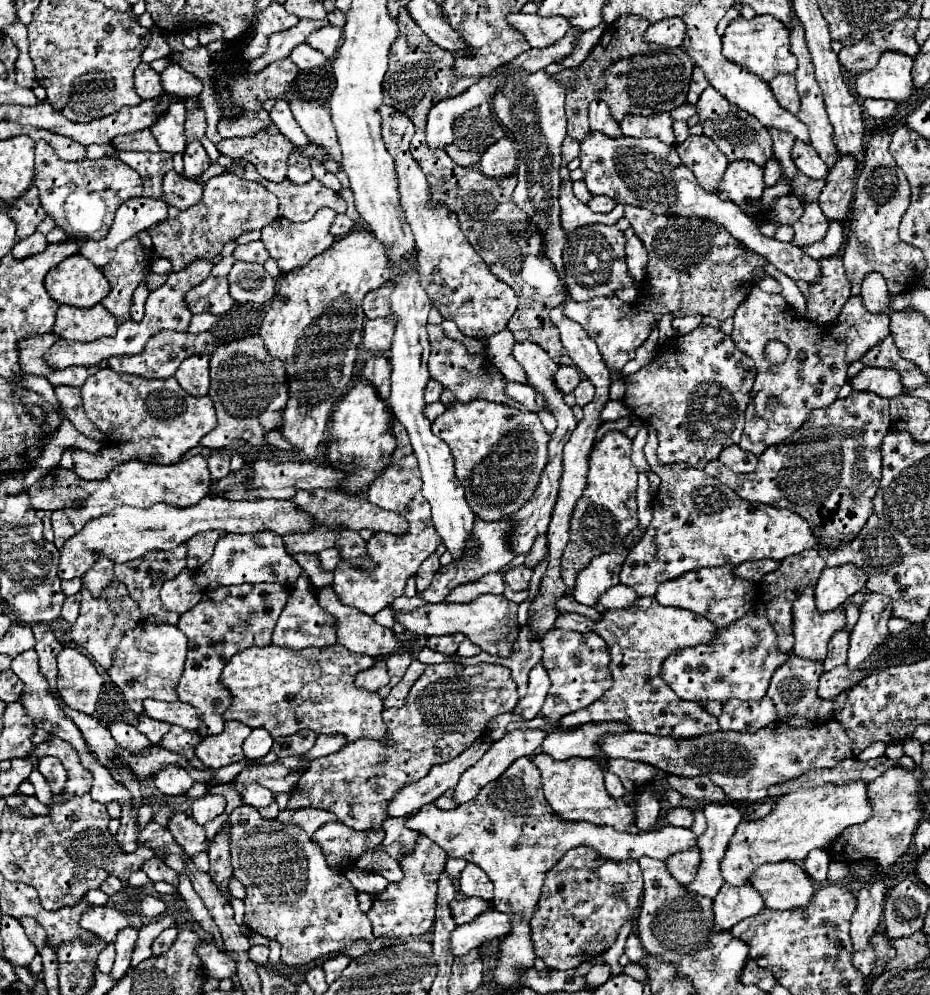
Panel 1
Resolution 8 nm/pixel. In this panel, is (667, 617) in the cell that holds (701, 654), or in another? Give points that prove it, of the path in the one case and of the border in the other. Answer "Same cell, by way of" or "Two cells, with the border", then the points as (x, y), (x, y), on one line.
Two cells, with the border (668, 659), (673, 652), (680, 651), (680, 649), (695, 647), (699, 644), (713, 643), (717, 639), (718, 632)

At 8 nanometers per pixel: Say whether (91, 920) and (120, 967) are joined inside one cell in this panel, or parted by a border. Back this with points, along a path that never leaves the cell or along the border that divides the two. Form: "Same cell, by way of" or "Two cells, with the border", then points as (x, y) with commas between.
Two cells, with the border (113, 942), (115, 941), (115, 938), (118, 936), (118, 931), (121, 931), (123, 928), (133, 927), (139, 930)

